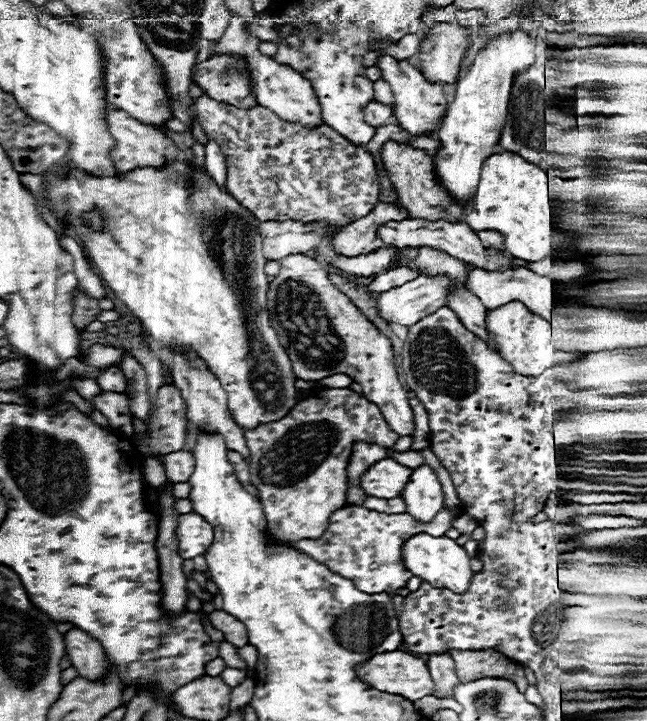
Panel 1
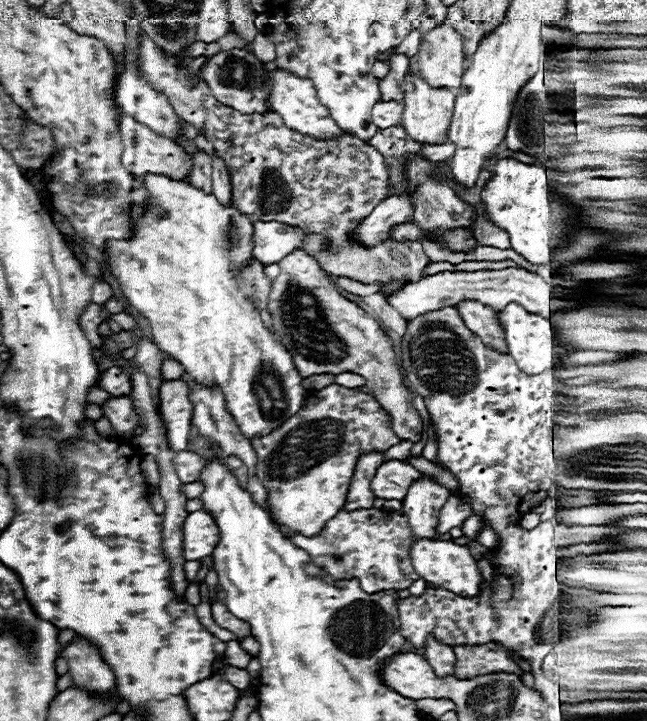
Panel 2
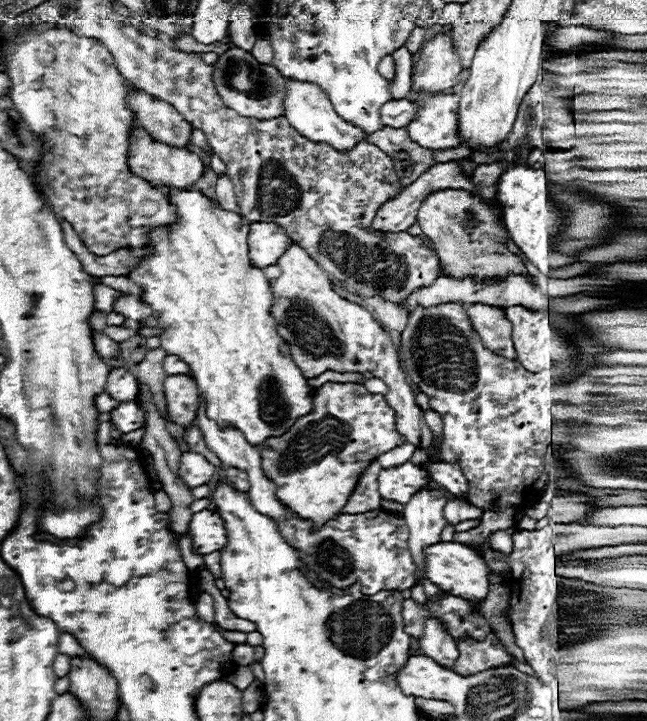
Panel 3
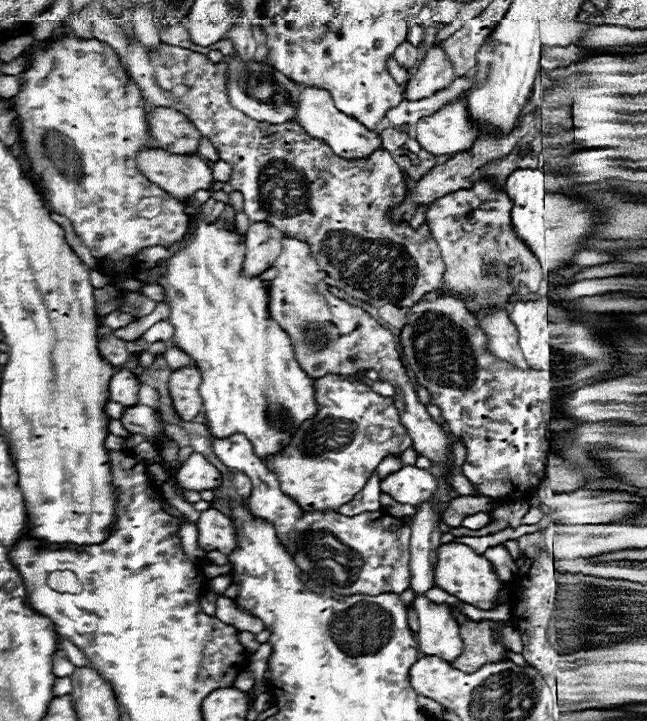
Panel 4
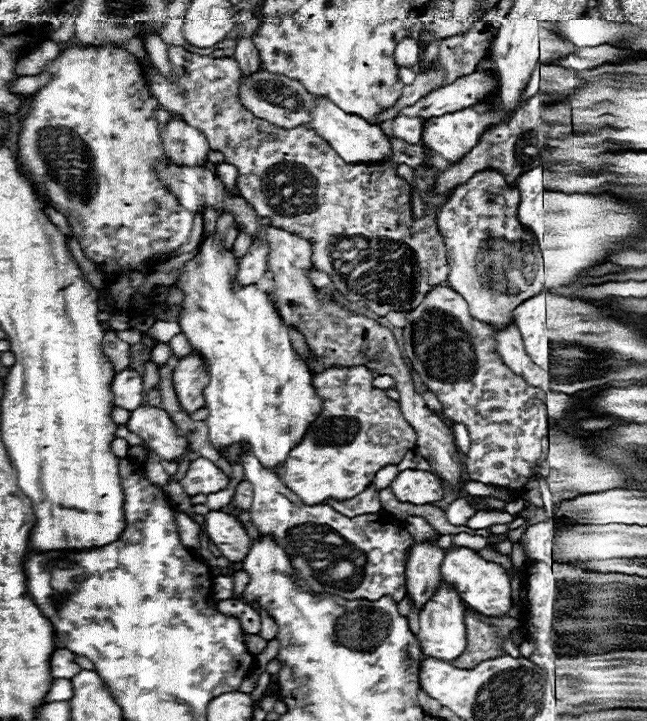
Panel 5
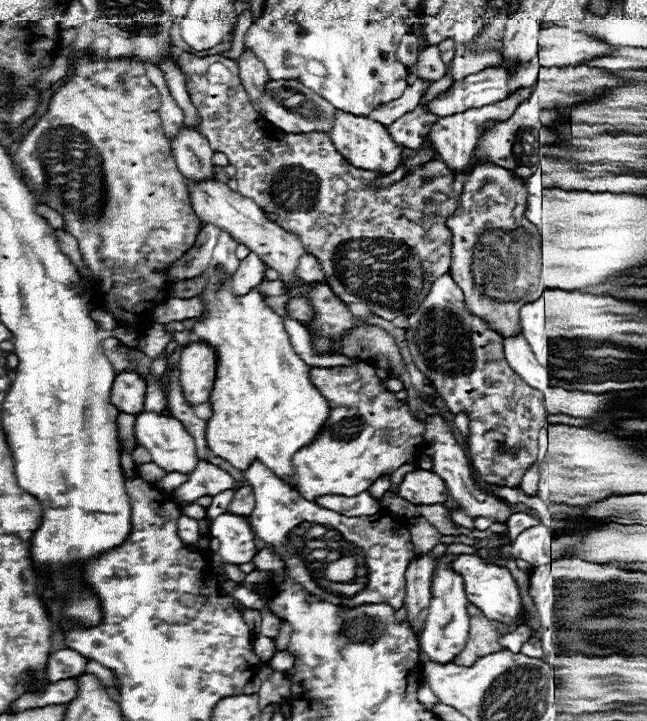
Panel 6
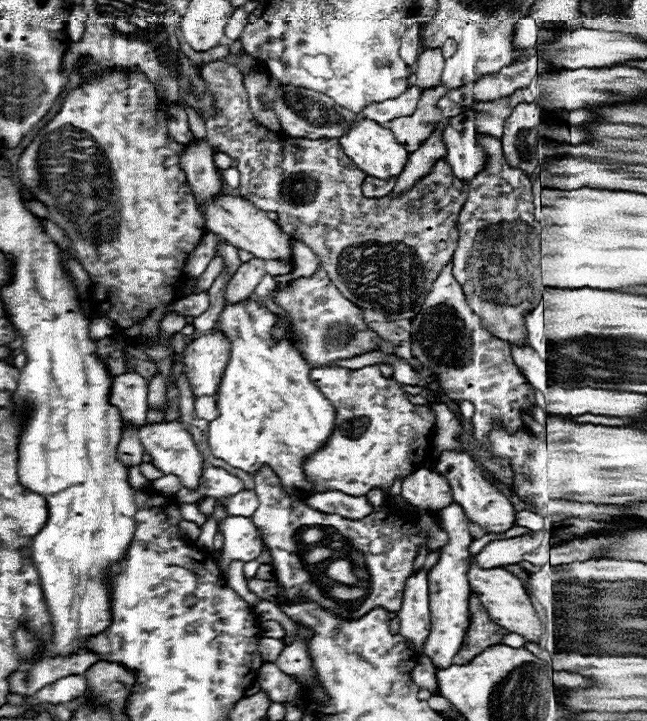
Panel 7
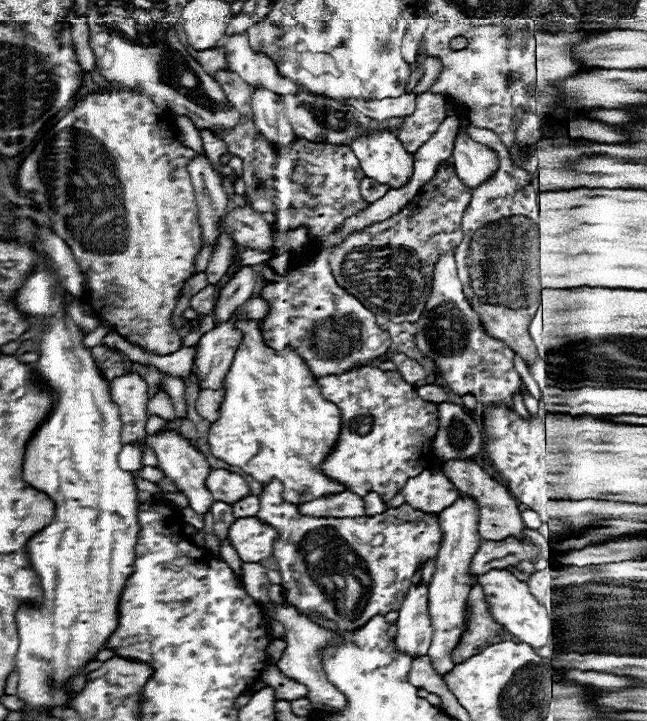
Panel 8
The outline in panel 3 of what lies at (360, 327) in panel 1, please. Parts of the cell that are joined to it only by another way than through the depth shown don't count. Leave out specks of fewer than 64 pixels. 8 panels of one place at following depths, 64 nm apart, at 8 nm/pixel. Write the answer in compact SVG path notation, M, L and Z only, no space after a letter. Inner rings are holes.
M296 242L280 256L278 266L282 274L272 280L272 308L270 314L276 320L276 328L284 340L290 344L292 360L304 372L304 378L316 378L326 370L332 372L372 372L374 378L380 378L388 386L388 406L396 410L396 428L400 434L414 446L428 450L434 442L434 436L424 422L424 412L416 404L414 390L406 382L406 374L398 362L398 352L390 334L372 318L362 306L340 298L326 276L326 272L310 258L310 254Z

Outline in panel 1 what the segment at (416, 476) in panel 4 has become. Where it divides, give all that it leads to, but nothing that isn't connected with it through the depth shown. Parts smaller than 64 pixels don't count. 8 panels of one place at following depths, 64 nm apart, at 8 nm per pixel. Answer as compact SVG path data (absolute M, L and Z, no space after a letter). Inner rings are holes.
M384 458L376 462L362 478L362 488L368 496L376 498L396 498L402 496L406 482L410 480L412 468L392 460Z

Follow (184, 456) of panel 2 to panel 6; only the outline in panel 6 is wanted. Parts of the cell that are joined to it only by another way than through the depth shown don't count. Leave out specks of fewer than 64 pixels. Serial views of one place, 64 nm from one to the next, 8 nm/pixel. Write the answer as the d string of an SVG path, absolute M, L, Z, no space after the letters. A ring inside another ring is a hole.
M200 460L200 464L196 466L196 472L192 472L188 482L184 482L176 490L176 498L184 504L192 504L202 496L216 496L232 488L236 490L238 482L228 472L224 472L214 464L204 464L204 460Z

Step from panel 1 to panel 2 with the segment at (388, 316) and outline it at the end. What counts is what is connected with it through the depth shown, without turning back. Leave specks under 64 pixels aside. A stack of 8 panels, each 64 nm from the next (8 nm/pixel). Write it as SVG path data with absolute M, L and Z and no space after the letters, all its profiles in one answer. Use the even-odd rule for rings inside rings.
M506 268L506 270L478 270L478 272L440 272L434 276L426 276L420 282L408 284L398 294L388 298L388 302L406 320L414 320L418 314L424 314L428 310L454 306L462 300L478 300L494 310L506 308L510 302L516 302L528 308L528 312L540 312L542 316L550 316L552 290L550 284L546 284L544 278L538 274L532 274L524 268Z

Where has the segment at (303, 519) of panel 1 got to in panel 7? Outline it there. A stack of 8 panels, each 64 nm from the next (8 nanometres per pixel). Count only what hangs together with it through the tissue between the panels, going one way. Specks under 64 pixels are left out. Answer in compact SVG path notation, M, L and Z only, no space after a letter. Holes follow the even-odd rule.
M364 366L358 370L314 368L310 372L310 378L336 408L336 426L330 440L304 464L308 478L316 484L316 488L320 488L320 492L340 490L348 492L350 496L366 496L372 488L382 488L382 492L388 496L390 486L396 478L410 476L428 460L432 430L436 428L436 414L428 406L412 404L406 390L400 382L394 380L394 376L384 378L378 366Z

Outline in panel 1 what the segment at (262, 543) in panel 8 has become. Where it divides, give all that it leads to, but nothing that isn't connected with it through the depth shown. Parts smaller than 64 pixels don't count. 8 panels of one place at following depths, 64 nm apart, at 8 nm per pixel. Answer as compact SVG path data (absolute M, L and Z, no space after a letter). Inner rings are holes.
M196 512L180 514L176 536L180 536L180 556L184 560L202 556L212 540L214 540L214 528Z

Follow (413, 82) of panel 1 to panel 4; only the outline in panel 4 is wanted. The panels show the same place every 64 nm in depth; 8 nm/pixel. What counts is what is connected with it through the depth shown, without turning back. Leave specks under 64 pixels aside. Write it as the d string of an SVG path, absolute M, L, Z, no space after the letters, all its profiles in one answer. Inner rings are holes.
M464 102L444 106L440 112L416 122L416 140L434 156L454 156L472 148L482 128L470 120Z

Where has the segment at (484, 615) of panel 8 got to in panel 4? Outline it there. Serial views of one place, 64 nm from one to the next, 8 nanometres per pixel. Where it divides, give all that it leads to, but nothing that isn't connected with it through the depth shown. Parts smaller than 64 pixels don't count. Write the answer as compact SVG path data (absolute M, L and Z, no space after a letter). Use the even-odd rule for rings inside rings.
M490 620L464 622L460 636L464 642L464 652L452 662L452 666L462 672L476 672L476 668L480 668L482 664L506 658L500 626L490 624Z

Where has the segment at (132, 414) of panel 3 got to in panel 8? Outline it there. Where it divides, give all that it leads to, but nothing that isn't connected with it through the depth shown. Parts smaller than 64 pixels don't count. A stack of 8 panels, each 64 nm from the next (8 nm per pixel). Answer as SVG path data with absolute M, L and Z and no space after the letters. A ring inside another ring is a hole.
M162 430L158 436L146 436L146 442L154 448L156 456L158 456L158 468L174 480L174 486L188 498L188 506L196 512L196 514L206 514L212 504L214 504L214 498L212 494L208 492L206 488L206 478L210 474L210 464L206 462L204 454L200 454L186 438L182 438L180 434L176 432L166 432Z

